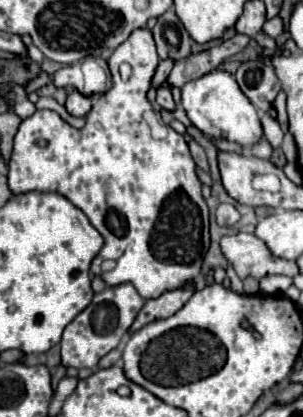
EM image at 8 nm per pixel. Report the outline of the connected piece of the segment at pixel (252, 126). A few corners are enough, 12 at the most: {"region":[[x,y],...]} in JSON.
{"region":[[225,70],[181,88],[189,120],[249,148],[257,110]]}

